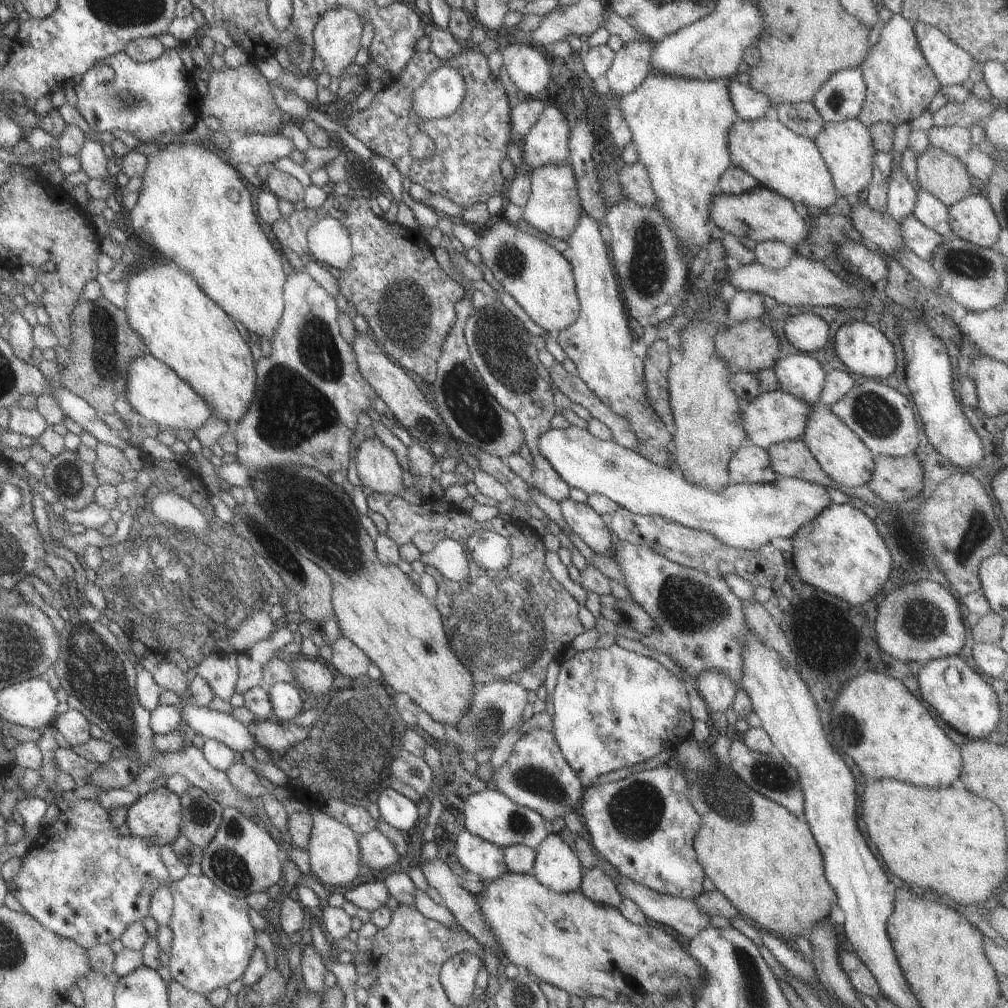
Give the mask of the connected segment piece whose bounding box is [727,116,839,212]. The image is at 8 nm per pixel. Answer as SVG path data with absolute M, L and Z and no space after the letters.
M765 116L752 121L737 120L728 136L728 151L734 167L744 170L760 186L767 187L792 202L802 202L812 211L824 211L839 198L826 162L822 159L812 139L798 135L783 126L778 120L768 120Z

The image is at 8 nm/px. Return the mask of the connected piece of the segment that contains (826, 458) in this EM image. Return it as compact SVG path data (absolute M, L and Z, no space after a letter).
M820 402L813 405L815 408L808 420L802 440L818 462L821 470L837 486L848 489L867 486L872 479L875 466L875 458L872 452L848 426L845 426L835 415L831 414L829 407Z

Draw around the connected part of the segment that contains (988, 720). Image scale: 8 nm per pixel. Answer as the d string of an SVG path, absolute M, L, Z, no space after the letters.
M959 655L935 659L928 662L928 664L924 664L918 670L916 680L918 680L918 686L922 693L921 699L934 708L938 716L961 735L984 739L985 737L988 738L992 732L997 732L998 724L1002 720L1002 716L1000 716L1002 708L999 706L998 696L990 684L990 679L978 674L978 672L974 672Z

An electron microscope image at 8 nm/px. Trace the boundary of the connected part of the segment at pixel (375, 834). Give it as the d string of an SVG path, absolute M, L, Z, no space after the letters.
M378 829L370 830L359 839L359 850L362 866L375 873L383 872L399 861L392 842Z

